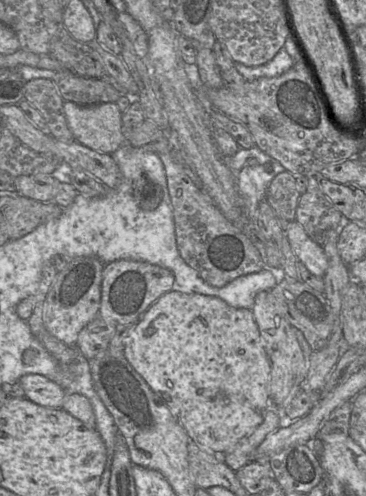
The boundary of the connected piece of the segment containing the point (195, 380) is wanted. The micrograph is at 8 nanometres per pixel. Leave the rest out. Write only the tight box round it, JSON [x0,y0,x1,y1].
[123,289,272,455]

